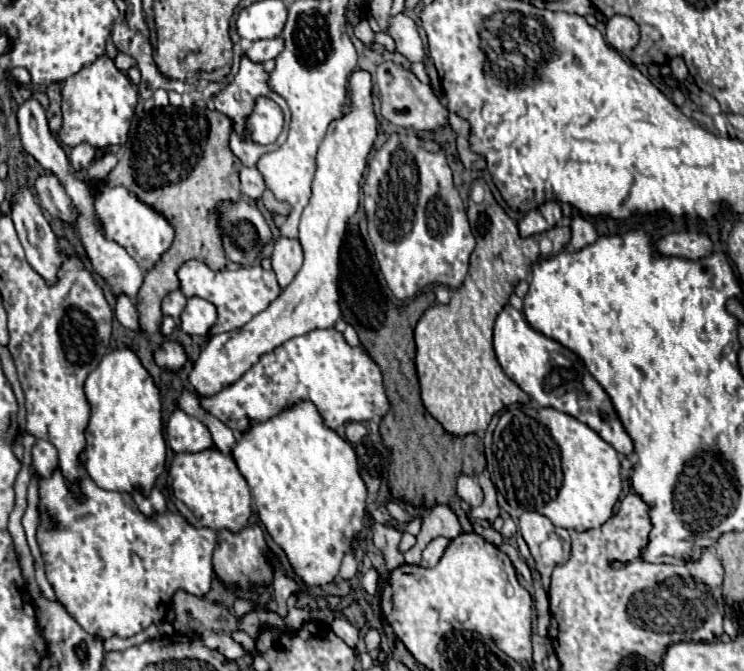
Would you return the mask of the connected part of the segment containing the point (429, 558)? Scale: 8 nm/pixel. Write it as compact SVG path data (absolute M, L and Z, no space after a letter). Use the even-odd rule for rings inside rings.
M437 537L437 539L431 539L429 545L425 547L423 551L423 559L421 559L421 567L435 567L437 561L441 559L445 547L449 545L449 539L445 537Z

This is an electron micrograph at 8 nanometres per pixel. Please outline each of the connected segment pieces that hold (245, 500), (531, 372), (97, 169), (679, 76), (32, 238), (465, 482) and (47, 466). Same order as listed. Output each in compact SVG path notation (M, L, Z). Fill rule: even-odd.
M215 447L199 453L177 453L171 461L169 475L173 479L173 495L191 511L187 513L191 525L215 531L241 531L247 525L251 517L251 493L231 455L225 455Z
M505 305L495 321L493 347L497 353L497 361L501 363L507 377L513 379L541 407L553 407L589 425L617 453L633 453L633 441L629 439L629 435L625 435L625 429L617 419L611 399L607 397L603 387L589 375L583 361L557 341L547 339L545 335L531 329L525 317L511 305Z
M107 153L103 159L95 161L95 165L89 169L89 175L91 175L91 177L99 177L99 179L105 179L105 177L107 177L107 173L109 173L109 171L115 167L115 163L117 162L117 155L113 153Z
M681 57L671 59L671 61L669 61L669 67L671 67L671 73L673 73L673 77L675 77L677 81L685 81L685 77L687 77L687 67L685 67L685 63L683 63Z
M25 187L25 189L17 189L11 197L11 219L15 223L15 231L19 235L19 241L27 253L27 261L31 263L31 267L43 275L49 283L55 283L57 279L57 269L63 263L63 255L61 255L61 247L57 243L57 235L51 231L49 221L43 217L43 211L39 207L39 203L35 201L33 193Z
M461 475L457 479L457 495L465 503L469 503L471 507L477 507L477 505L483 503L483 491L481 491L479 483L473 477L469 477L469 475Z
M37 439L33 446L33 467L39 477L51 475L57 469L57 449L49 441Z

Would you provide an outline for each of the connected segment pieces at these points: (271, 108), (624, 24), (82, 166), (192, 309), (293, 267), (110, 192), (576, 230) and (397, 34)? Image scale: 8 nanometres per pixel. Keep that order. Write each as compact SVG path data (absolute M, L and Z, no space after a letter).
M257 97L253 103L253 111L247 117L247 141L269 145L275 143L283 129L283 111L269 97Z
M613 15L609 21L607 21L607 43L627 55L639 41L639 27L637 23L631 19L631 17L625 17L625 15Z
M81 143L77 147L73 147L71 151L71 167L79 173L79 171L87 171L89 165L93 163L93 157L95 157L95 149L89 147L87 143Z
M189 297L187 307L181 315L181 329L189 335L207 335L217 321L217 309L213 303L201 297Z
M277 239L271 255L271 267L275 271L277 283L287 287L303 263L303 251L297 239Z
M99 183L95 189L95 209L97 209L97 217L101 219L103 227L105 227L105 235L109 235L109 239L117 239L117 243L121 243L129 255L133 255L133 259L137 259L137 263L143 269L151 269L161 255L169 249L171 241L173 241L173 227L171 223L159 215L157 211L153 211L149 205L141 203L139 199L133 199L133 195L129 195L129 191L125 191L125 187L107 187L105 183Z
M577 215L571 223L571 241L565 247L565 251L579 251L581 247L587 247L597 241L595 227L589 223L589 219Z
M405 13L393 15L387 21L387 31L389 35L395 39L397 43L397 51L401 55L405 55L412 62L420 62L425 57L425 49L423 49L423 41L417 33L417 25L411 17L407 17Z

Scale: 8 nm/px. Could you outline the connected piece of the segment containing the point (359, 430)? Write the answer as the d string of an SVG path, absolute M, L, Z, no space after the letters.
M347 423L345 433L347 433L347 441L349 441L349 443L358 444L361 443L363 437L365 437L367 429L363 427L363 423Z

